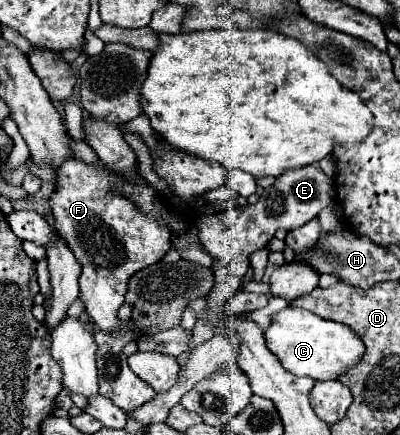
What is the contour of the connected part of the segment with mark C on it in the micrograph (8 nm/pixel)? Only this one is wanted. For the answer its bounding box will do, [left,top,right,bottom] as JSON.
[264,306,366,380]

